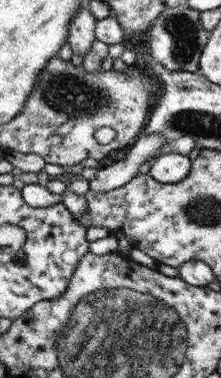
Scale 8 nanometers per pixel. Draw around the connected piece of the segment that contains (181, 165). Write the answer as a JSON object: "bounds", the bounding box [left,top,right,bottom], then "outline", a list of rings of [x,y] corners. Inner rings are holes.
{"bounds":[147,152,190,184],"outline":[[[171,152],[150,161],[147,175],[157,184],[173,184],[183,180],[189,169],[190,161],[186,156]]]}

